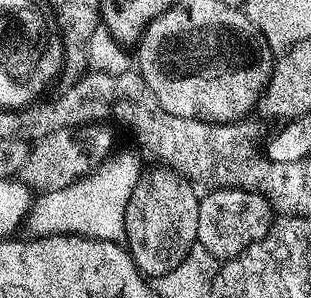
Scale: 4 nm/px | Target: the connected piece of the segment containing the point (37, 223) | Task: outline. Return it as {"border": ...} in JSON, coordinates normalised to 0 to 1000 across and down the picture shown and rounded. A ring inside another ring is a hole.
{"border":[[[412,523],[360,530],[264,601],[232,611],[232,624],[177,644],[145,644],[125,685],[100,708],[90,732],[100,782],[141,792],[299,792],[305,805],[363,805],[392,812],[405,802],[399,772],[399,705],[424,638],[437,638],[444,607],[463,587],[463,560],[444,537]]]}

